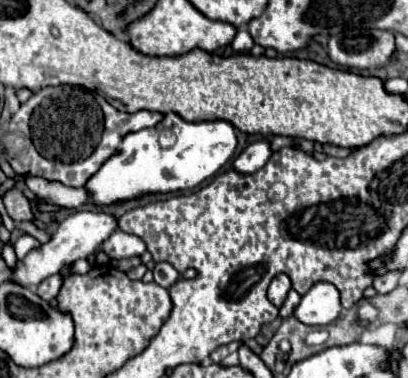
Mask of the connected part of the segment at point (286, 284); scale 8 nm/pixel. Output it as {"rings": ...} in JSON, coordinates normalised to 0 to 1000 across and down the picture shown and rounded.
{"rings":[[[684,725],[684,730],[674,730],[674,735],[664,741],[659,767],[654,767],[654,788],[684,815],[684,810],[699,799],[699,783],[703,783],[708,767],[713,767],[713,741],[708,741],[708,730]]]}

